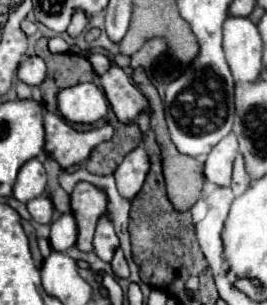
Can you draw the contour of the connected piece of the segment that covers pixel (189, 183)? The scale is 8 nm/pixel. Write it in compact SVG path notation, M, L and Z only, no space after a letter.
M137 67L133 71L133 81L137 83L137 87L147 95L149 99L149 115L151 115L151 129L155 133L155 139L161 147L161 155L163 155L163 175L165 175L165 185L167 185L167 195L169 195L169 201L173 203L173 207L177 211L189 211L195 201L201 197L201 189L203 189L203 163L199 163L197 159L189 157L189 155L183 155L177 151L177 147L173 145L171 137L169 137L169 131L167 131L167 125L165 125L165 111L163 111L163 101L155 89L155 85L149 81L149 77L145 75L145 69L143 67Z

